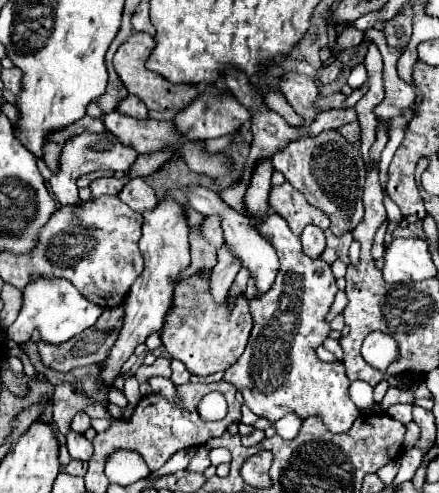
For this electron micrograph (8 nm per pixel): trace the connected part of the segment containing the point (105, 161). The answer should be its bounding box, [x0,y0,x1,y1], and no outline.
[51,131,137,205]

